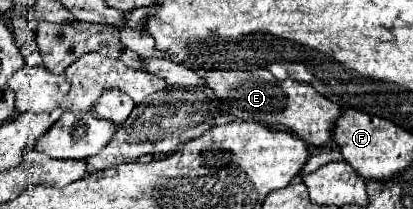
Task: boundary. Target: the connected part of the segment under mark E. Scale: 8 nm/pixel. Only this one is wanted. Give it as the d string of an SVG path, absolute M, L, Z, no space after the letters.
M268 69L254 71L198 71L202 79L206 79L206 87L210 87L216 97L224 103L224 111L242 119L256 121L266 125L282 125L292 131L296 137L304 139L312 147L322 147L332 137L332 123L340 115L340 107L326 97L318 95L318 91L310 83L298 83L292 79L278 81L270 75Z

